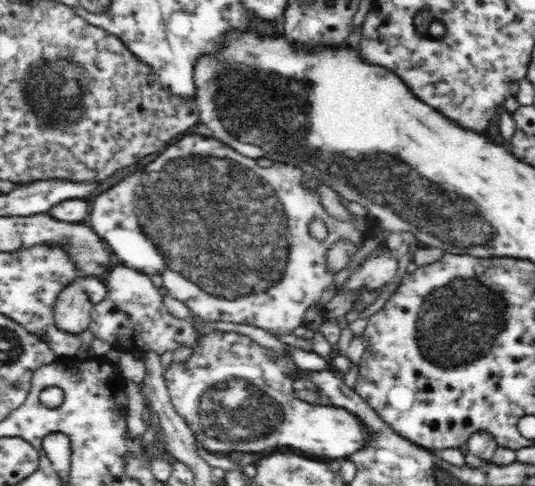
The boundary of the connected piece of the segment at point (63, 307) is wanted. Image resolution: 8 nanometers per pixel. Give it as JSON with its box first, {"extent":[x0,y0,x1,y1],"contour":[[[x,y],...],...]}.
{"extent":[54,276,94,334],"contour":[[[80,276],[61,290],[54,308],[54,324],[59,330],[71,334],[81,334],[89,328],[94,307],[87,293],[78,285],[79,279]]]}

